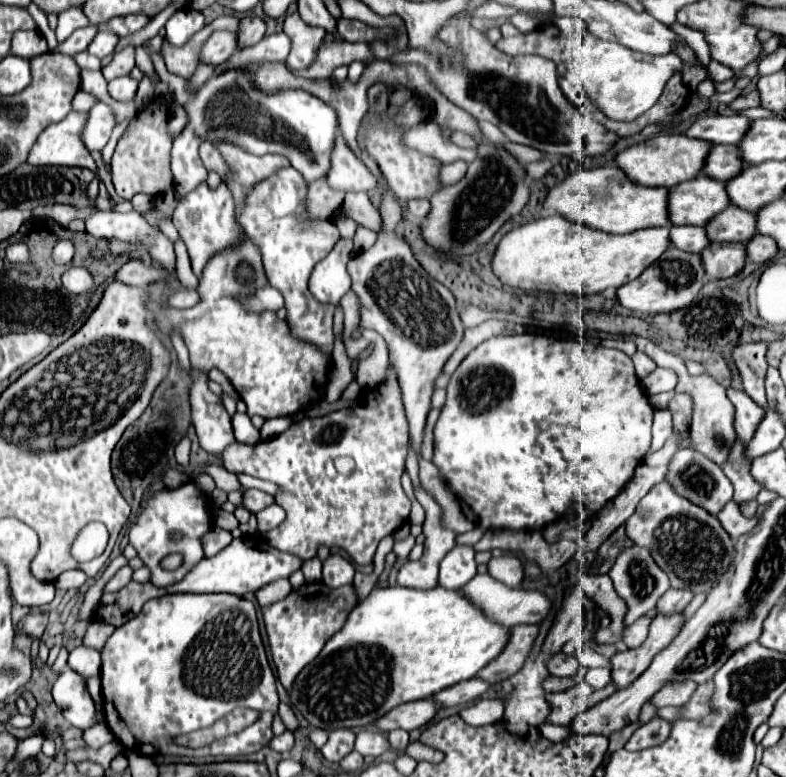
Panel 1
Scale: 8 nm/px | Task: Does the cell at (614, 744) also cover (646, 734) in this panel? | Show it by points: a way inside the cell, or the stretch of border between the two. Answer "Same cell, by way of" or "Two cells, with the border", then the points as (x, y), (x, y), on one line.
Two cells, with the border (625, 748), (625, 745), (627, 744), (627, 741), (629, 741), (629, 739), (631, 738), (631, 735), (633, 735), (633, 733), (638, 729)

